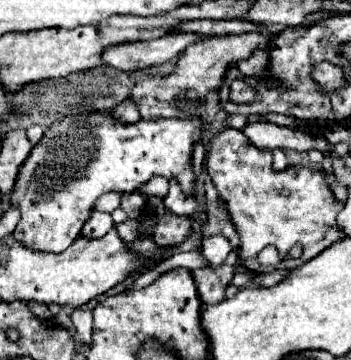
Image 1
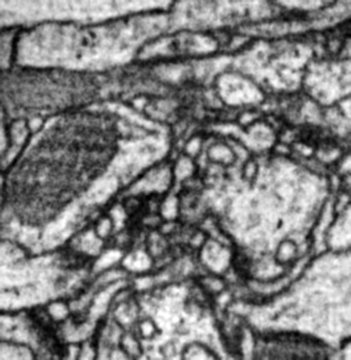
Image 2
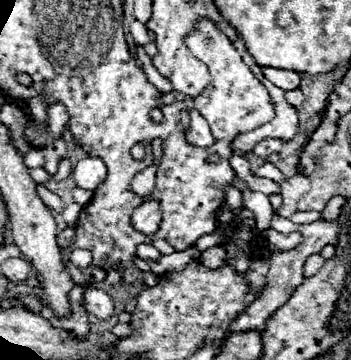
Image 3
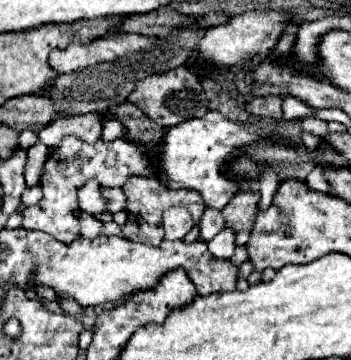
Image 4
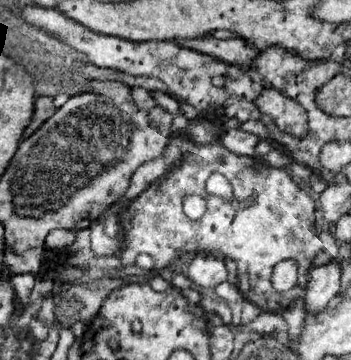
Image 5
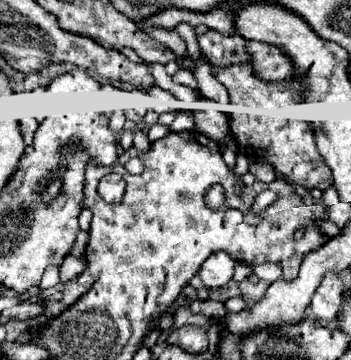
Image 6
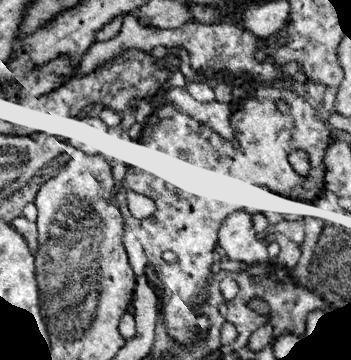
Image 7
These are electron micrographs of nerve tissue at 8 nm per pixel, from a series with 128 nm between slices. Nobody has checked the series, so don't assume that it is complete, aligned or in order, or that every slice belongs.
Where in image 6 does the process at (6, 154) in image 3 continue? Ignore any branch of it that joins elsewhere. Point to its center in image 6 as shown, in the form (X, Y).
(285, 304)

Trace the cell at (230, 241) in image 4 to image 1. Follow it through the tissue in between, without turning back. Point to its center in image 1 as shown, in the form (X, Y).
(216, 249)

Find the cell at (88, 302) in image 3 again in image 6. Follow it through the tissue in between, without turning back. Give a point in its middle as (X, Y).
(340, 211)

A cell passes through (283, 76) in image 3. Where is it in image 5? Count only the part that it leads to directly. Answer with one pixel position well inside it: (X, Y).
(45, 110)

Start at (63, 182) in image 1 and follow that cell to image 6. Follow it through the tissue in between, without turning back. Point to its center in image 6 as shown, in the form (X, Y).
(15, 242)

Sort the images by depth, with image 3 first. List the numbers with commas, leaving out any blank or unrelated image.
3, 6, 7, 5, 2, 1, 4

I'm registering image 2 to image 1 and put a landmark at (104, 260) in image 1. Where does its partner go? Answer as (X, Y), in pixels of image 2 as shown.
(104, 260)

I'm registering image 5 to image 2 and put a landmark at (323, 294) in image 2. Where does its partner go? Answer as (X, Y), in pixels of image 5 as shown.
(313, 323)

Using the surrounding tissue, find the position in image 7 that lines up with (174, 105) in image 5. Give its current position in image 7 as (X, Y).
(131, 107)

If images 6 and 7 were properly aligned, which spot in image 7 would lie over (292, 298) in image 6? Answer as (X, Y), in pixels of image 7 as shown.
(318, 201)

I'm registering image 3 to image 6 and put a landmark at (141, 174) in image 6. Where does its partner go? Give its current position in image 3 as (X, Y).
(199, 163)

